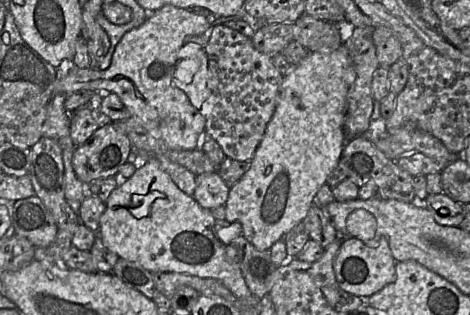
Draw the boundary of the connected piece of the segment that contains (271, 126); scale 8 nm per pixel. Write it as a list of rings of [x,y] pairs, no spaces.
[[[342,44],[331,52],[308,54],[283,77],[275,110],[267,123],[264,135],[249,170],[230,188],[225,205],[225,220],[238,222],[243,236],[257,250],[269,250],[299,222],[303,221],[314,198],[327,177],[336,167],[347,141],[343,124],[347,107],[347,94],[355,79],[355,70],[347,48]]]

